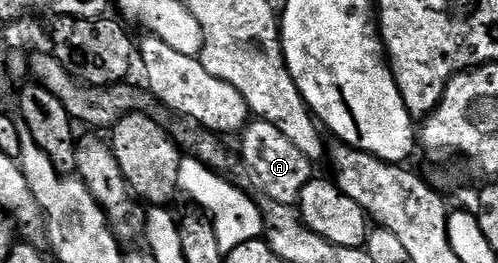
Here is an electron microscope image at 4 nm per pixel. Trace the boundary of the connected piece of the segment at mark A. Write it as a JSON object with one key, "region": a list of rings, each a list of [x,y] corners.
{"region":[[[251,119],[240,133],[242,139],[242,160],[248,171],[254,175],[258,188],[265,199],[281,204],[297,205],[304,186],[315,175],[315,165],[276,126],[266,120]]]}

